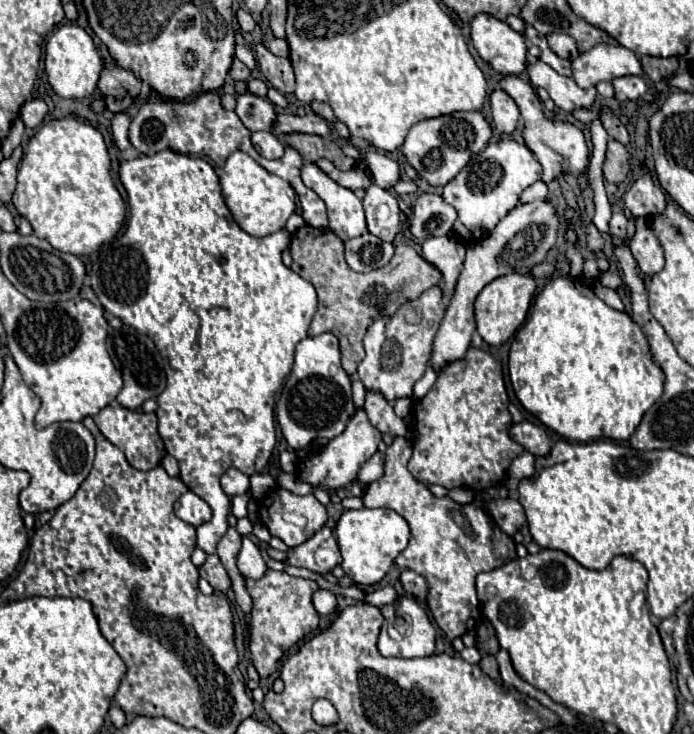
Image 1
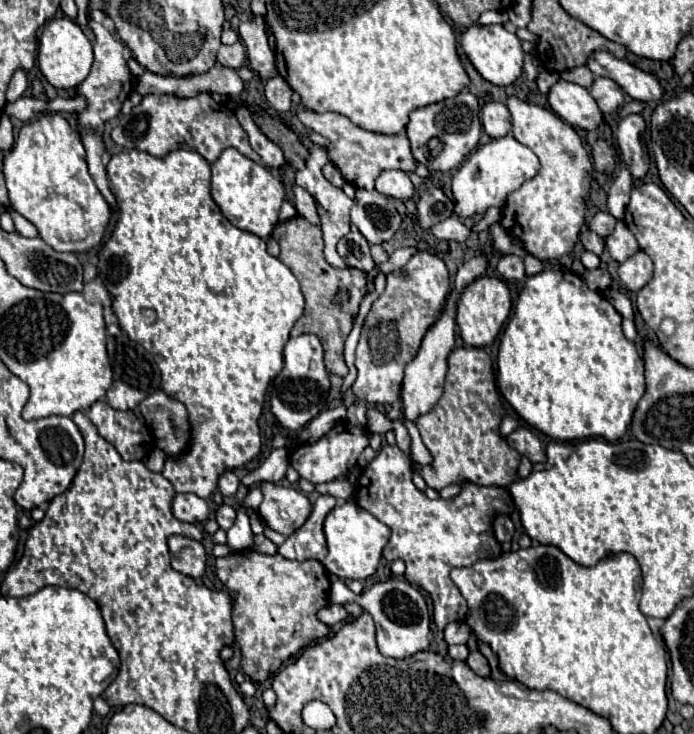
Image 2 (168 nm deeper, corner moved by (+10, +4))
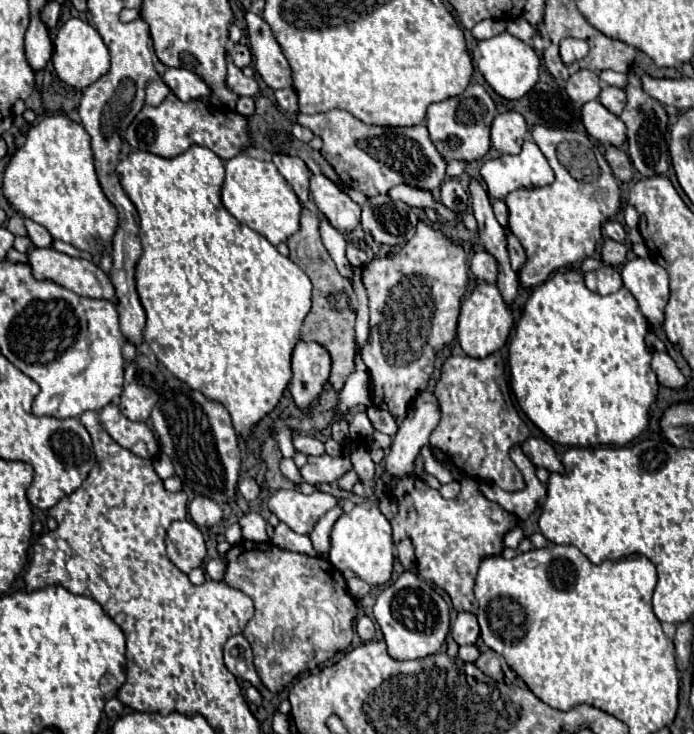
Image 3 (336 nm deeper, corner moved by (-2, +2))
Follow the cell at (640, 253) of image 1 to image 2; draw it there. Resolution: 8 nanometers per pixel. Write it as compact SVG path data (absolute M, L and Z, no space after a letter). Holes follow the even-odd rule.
M638 250L634 256L620 264L618 278L630 292L640 292L640 288L652 280L652 260L642 250Z

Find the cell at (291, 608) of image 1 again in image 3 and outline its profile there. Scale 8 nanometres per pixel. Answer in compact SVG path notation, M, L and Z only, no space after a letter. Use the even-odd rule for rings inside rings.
M248 540L234 544L228 550L226 560L228 568L224 582L248 594L254 602L256 612L248 622L248 630L244 630L242 636L250 642L256 672L270 692L282 692L300 672L314 670L322 662L330 660L336 652L346 650L350 646L354 638L354 620L358 614L358 606L348 592L344 576L328 560L280 550L278 546L268 542L256 544Z

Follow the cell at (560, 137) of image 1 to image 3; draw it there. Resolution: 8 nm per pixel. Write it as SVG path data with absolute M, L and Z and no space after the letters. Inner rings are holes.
M536 124L532 128L534 142L542 150L542 154L550 160L550 166L556 174L556 180L550 186L544 188L520 188L506 196L508 206L508 228L510 232L520 240L528 254L526 266L518 272L518 278L522 286L532 288L548 278L554 270L574 264L578 260L584 260L588 256L594 256L596 242L602 238L602 224L610 214L616 214L620 210L620 188L612 178L612 170L606 162L606 158L600 154L600 148L590 136L578 134L572 130L554 130Z

